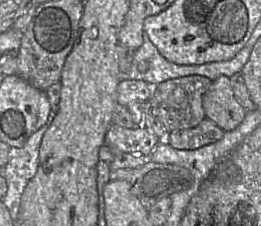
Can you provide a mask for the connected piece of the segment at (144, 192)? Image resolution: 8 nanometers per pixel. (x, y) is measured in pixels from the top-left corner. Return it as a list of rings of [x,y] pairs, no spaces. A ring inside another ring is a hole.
[[[152,161],[132,169],[111,170],[109,178],[127,181],[131,193],[148,210],[160,199],[186,190],[193,183],[193,175],[188,168]]]

